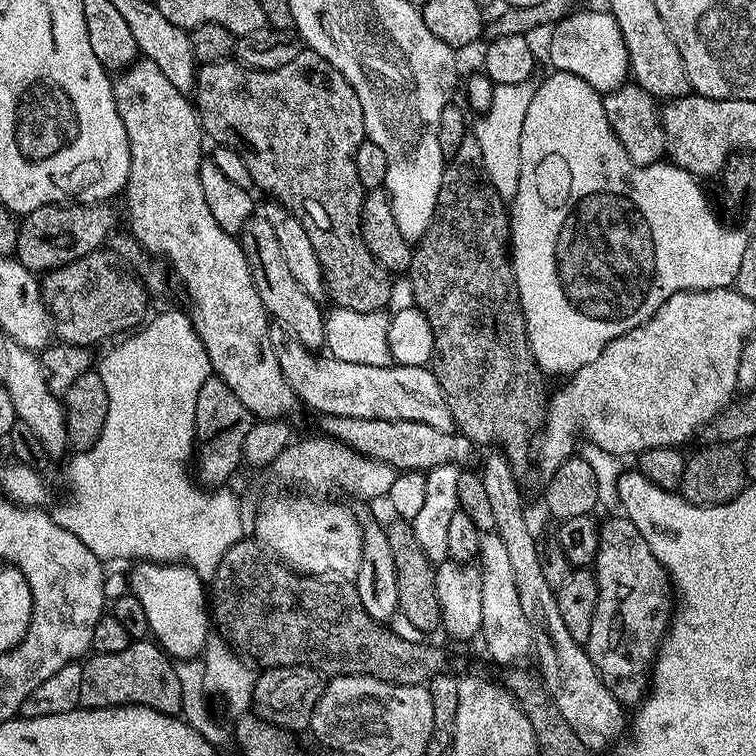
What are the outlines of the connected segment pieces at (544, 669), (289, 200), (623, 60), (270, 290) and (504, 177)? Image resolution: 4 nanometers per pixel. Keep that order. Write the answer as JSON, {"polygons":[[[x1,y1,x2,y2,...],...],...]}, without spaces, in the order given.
{"polygons":[[[492,452,485,458,484,469,479,469,478,475,484,484,486,498,490,498,496,523,494,531,506,546,518,598,532,628,534,657,540,663,542,683,552,697,554,706,558,706,558,714,570,722,570,730,578,734,589,753,596,754,623,732,625,735,625,709,602,682,585,645,574,642,574,638,570,638,570,630,566,630,566,625,562,623,555,591,546,582,546,578,542,578,542,562,538,562,538,540,532,537,528,529,528,520,524,517,524,498,520,494,520,484,516,481,516,472,511,462,502,453]],[[311,50,297,51,290,62,263,70,249,68,232,58,200,64,196,69,194,107,200,117,203,135,209,141,212,139,213,145,238,153,246,162,246,170,250,170,252,184,269,192,275,203,294,213,298,222,302,222,324,275,327,299,332,299,335,307,346,311,387,309,393,277,372,257,360,229,366,190,362,182,358,182,354,154,358,154,358,146,362,146,366,138,364,111,362,102,358,102,358,94,354,94,342,73]],[[573,11,557,22,550,34,552,37,548,40,548,60,555,71,573,72,578,78,585,80,595,92,601,94,613,92,629,79,626,42,611,12]],[[263,214,253,215,252,219,244,227,243,232,239,233,238,239,248,259,248,265,254,278,254,286,262,298,264,309,268,311,269,317,291,330,292,335,296,337,299,344,304,344,313,350,323,349,325,347,325,309,320,309,321,305,318,301,310,298,310,294,306,294,306,290,302,290,302,286,298,286,298,282,294,282,294,274,290,274,290,269,286,267,286,258,282,254,282,246,278,246,278,237,274,235,274,226,270,226,270,222,266,222]],[[532,80,514,86,495,85,490,106,474,124,474,135,482,150,480,166,496,193,506,202,515,198,518,190,518,178,522,174,522,122,526,122,526,110,530,110,530,98,534,98,535,93,536,84]]]}

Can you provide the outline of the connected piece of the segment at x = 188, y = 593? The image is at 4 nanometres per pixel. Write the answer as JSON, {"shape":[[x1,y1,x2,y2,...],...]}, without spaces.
{"shape":[[140,562,132,572,130,592,142,602,151,628,151,639,159,644,173,661,192,660,203,653,210,633,210,596,200,573,186,564,175,562]]}

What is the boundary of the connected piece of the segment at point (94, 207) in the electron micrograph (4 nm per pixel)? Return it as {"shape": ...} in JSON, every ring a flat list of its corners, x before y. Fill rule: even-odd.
{"shape":[[49,202,38,210,25,212,19,221,18,246,14,259,22,266,26,266,26,270,30,270,33,274,47,274,63,264,69,264,78,258,90,255,103,245,100,243,116,228,116,212,111,208,111,203,72,202,67,205,69,208,55,208,54,204]]}

